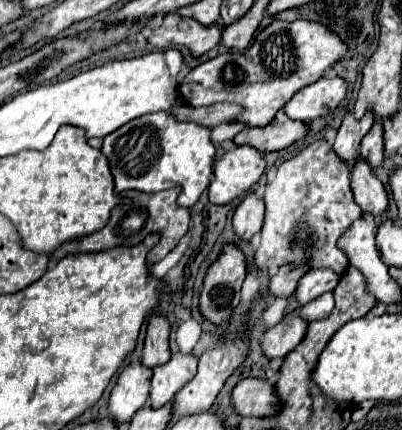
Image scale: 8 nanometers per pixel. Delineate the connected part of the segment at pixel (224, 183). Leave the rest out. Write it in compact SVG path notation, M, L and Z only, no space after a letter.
M238 146L224 152L214 162L214 180L208 188L212 204L230 204L234 198L244 196L264 174L266 162L262 152L252 146Z

